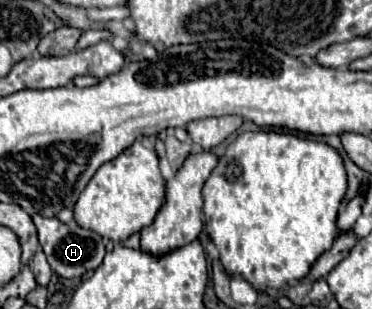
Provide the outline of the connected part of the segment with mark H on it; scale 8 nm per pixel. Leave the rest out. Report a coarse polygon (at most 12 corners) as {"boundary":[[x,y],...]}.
{"boundary":[[33,215],[51,271],[81,279],[107,249],[75,221]]}

